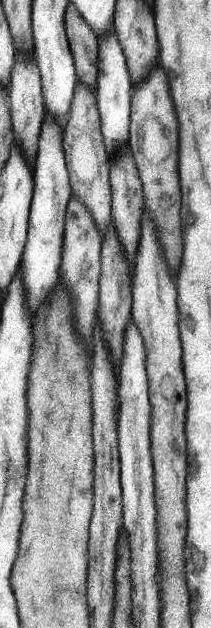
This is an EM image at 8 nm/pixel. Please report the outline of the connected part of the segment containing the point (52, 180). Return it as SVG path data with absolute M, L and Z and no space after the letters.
M47 112L41 128L37 161L35 162L36 192L30 213L28 244L24 251L24 259L20 269L24 277L28 306L34 313L34 319L41 305L49 299L52 289L57 286L60 277L60 255L63 251L64 219L69 199L71 199L70 179L65 169L64 146L62 145L63 129L56 122L53 114Z

